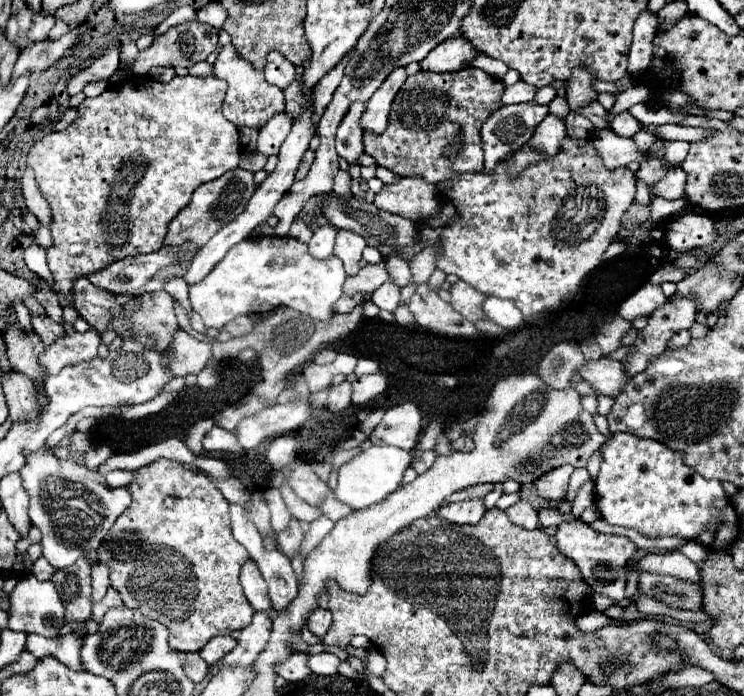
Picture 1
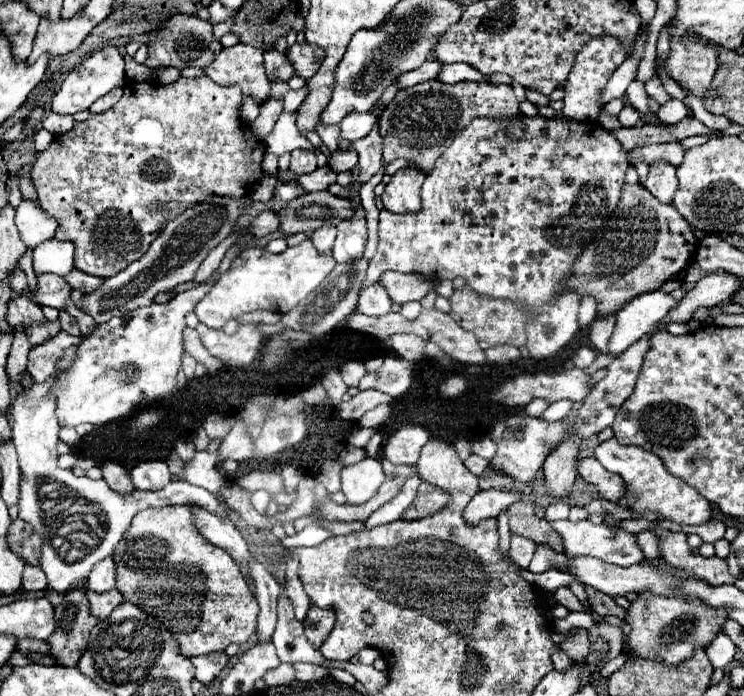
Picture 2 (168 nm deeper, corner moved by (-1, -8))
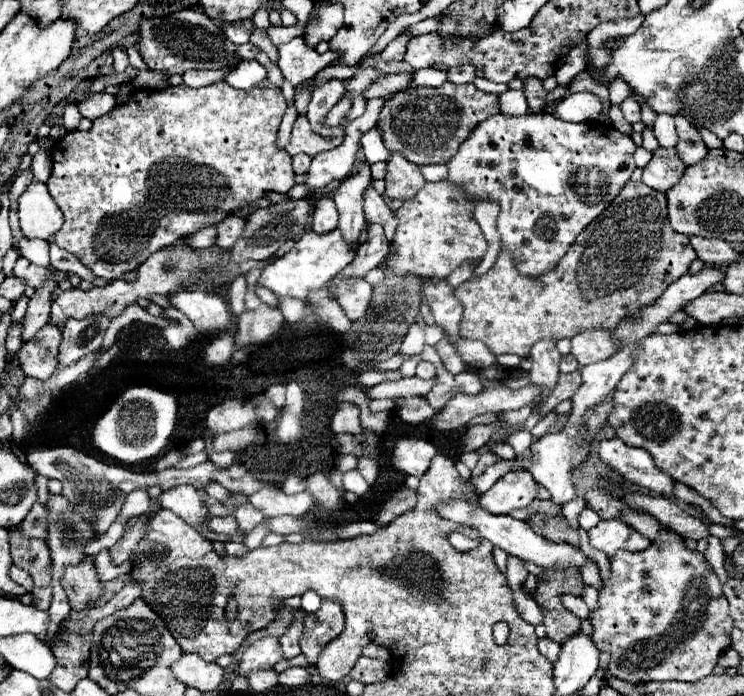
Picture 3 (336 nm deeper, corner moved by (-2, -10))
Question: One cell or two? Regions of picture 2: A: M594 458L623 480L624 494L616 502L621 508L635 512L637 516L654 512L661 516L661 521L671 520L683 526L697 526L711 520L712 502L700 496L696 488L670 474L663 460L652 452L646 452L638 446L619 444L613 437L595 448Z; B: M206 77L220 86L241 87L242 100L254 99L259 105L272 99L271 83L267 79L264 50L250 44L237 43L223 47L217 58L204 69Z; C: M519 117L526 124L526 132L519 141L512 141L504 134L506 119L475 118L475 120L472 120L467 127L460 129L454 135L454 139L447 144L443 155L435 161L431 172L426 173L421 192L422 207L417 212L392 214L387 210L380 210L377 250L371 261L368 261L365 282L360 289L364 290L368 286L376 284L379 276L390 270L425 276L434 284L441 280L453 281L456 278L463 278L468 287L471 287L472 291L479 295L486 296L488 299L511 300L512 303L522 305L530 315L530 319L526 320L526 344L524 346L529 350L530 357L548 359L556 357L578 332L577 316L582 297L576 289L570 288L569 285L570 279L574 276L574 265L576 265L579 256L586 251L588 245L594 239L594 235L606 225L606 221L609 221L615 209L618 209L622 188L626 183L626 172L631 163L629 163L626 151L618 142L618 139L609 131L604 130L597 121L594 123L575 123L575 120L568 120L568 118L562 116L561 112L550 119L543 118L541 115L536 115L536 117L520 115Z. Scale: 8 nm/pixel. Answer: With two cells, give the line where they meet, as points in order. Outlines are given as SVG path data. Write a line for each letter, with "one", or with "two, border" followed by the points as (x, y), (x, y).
A: one
B: one
C: one

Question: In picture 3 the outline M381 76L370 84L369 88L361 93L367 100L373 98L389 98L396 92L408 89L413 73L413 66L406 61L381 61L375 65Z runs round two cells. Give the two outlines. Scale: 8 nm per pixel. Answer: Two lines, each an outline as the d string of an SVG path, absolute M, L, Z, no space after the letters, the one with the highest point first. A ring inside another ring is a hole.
M381 61L375 65L375 68L383 75L415 72L413 66L410 66L406 61Z
M400 73L394 75L381 74L375 82L370 84L369 88L367 88L364 93L361 93L361 97L367 100L392 97L396 92L408 89L411 78L413 78L413 73Z

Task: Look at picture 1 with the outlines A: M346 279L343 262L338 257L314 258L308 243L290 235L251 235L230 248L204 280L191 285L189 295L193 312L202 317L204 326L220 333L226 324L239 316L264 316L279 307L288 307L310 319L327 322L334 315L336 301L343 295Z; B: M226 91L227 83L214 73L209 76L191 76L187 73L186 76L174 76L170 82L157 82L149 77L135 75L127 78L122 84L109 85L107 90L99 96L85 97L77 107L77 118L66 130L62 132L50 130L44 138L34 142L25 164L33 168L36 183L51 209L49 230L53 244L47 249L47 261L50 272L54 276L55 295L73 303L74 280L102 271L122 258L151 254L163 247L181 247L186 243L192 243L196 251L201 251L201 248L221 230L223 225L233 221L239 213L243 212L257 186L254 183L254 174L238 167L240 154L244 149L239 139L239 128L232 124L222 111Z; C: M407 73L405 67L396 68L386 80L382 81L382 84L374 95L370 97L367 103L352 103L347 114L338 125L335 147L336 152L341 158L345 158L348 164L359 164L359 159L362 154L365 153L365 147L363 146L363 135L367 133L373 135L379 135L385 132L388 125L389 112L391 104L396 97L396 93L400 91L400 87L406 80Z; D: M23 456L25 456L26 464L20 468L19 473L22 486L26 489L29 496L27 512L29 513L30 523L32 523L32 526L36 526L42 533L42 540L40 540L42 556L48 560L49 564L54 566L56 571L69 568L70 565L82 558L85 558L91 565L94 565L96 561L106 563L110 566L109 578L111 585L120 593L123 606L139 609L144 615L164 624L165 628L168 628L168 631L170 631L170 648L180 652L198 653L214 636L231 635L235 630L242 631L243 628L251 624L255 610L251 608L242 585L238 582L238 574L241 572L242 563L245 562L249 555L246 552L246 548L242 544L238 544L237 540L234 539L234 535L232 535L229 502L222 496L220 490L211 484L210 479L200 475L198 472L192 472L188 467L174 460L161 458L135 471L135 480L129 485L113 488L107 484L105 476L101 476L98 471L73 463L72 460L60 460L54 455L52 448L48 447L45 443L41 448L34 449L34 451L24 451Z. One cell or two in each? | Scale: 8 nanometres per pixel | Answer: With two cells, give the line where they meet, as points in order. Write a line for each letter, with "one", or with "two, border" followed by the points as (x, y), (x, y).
A: one
B: two, border (238, 167), (202, 183), (191, 194), (188, 203), (169, 222), (163, 246)
C: two, border (366, 103), (359, 118), (359, 127), (363, 134)
D: two, border (127, 486), (130, 491), (131, 502), (103, 537), (96, 551), (97, 560)

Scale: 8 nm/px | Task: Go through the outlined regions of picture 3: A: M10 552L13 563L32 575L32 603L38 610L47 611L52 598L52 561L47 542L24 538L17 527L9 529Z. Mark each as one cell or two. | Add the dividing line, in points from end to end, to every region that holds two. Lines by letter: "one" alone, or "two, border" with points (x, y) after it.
A: one

